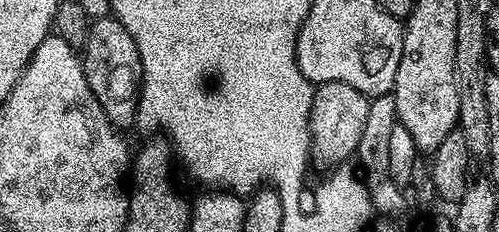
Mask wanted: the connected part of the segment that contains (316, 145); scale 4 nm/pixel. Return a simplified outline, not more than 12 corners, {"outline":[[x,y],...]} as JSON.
{"outline":[[344,82],[315,87],[310,150],[333,169],[355,155],[370,100]]}

